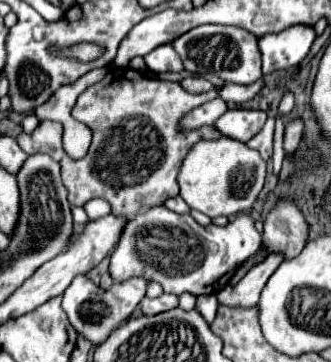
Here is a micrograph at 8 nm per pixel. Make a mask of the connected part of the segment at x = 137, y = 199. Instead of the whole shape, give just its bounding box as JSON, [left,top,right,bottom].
[16,68,222,218]

